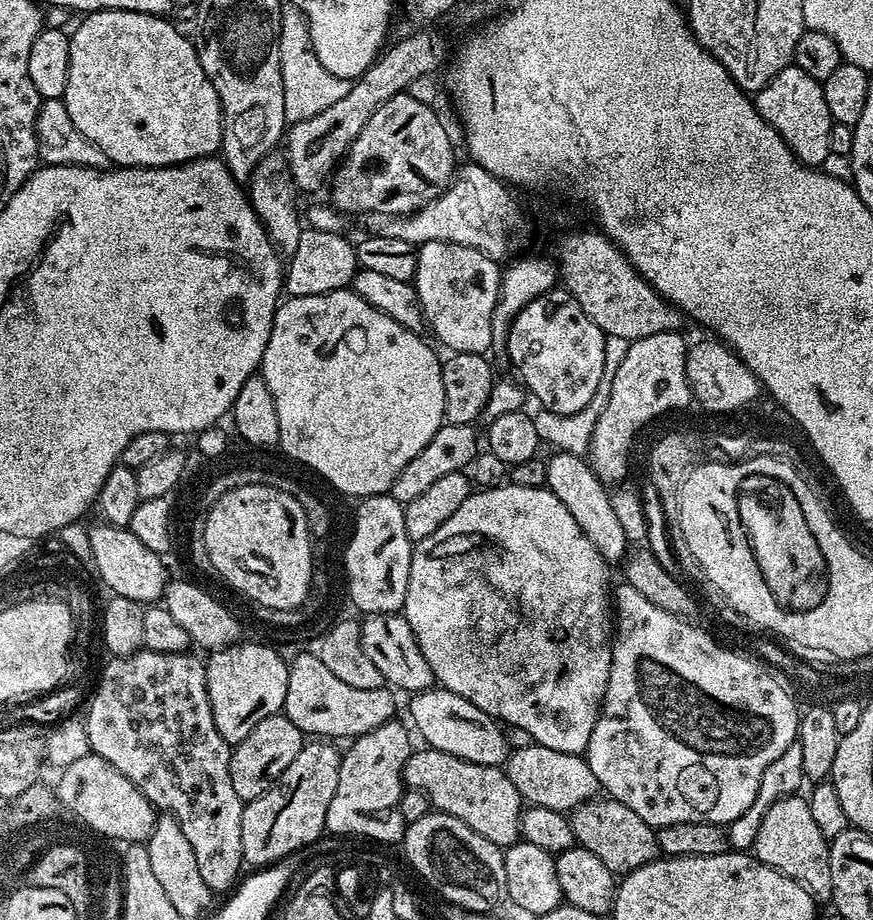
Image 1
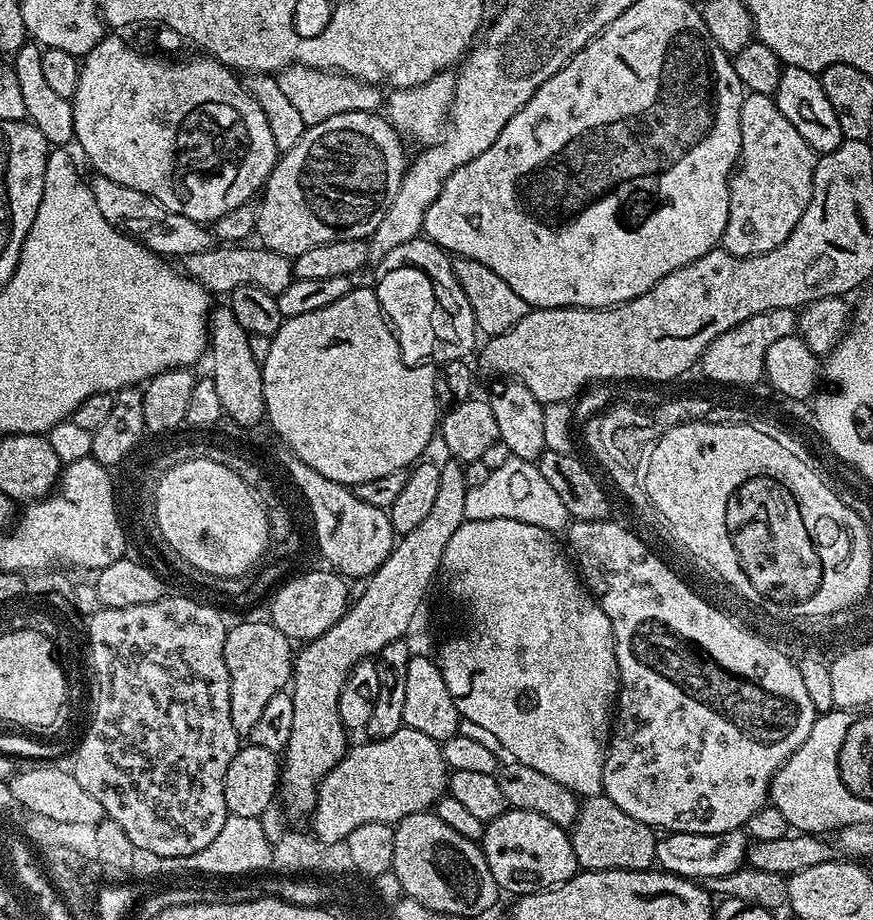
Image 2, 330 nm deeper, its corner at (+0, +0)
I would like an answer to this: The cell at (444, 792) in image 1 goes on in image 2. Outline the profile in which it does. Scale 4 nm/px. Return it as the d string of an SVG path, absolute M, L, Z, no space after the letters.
M400 728L381 740L369 739L368 744L353 743L338 766L324 775L316 794L316 810L310 817L311 831L322 842L347 841L350 830L358 830L366 822L396 825L410 814L429 811L448 792L450 769L444 760L441 741L422 734L422 730Z

